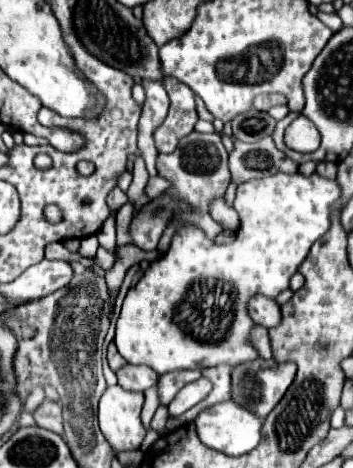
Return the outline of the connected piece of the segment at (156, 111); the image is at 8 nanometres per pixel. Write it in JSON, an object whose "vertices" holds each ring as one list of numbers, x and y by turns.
{"vertices":[[142,80,146,90,146,102,142,106,142,116,138,122,138,154,144,158,148,174,156,176,156,158,158,150,154,146,154,132,158,124,166,120,168,114,168,96,160,82]]}

